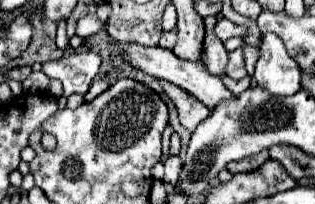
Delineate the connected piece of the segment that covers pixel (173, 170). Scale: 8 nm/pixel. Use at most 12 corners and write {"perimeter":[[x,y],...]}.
{"perimeter":[[179,156],[165,162],[165,182],[175,186],[181,174]]}

